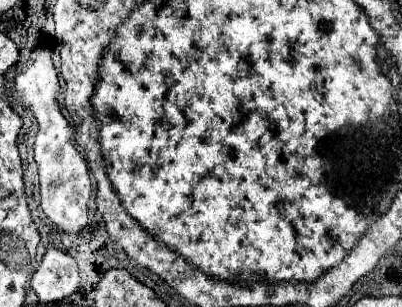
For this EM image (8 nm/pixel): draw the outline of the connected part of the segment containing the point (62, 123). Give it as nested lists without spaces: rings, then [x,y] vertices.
[[[50,55],[34,61],[26,67],[16,79],[16,93],[20,101],[34,113],[38,121],[38,135],[34,143],[34,159],[38,163],[38,177],[40,177],[40,207],[50,223],[54,223],[64,233],[80,233],[82,227],[88,223],[88,199],[92,193],[90,171],[84,157],[74,151],[64,151],[64,143],[68,141],[68,121],[58,109],[56,95],[58,95],[58,75],[52,65]]]

